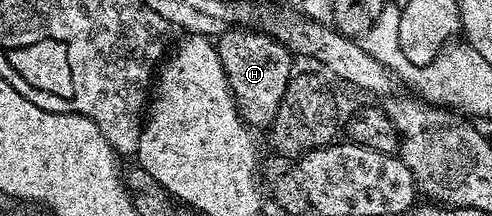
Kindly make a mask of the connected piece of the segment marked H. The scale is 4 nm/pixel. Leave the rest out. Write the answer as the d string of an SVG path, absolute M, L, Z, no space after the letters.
M233 27L221 33L215 42L216 50L240 118L253 130L267 130L274 123L282 95L286 95L286 87L294 76L294 57L281 41L271 37L267 31L260 30L259 33L256 29L240 28Z

